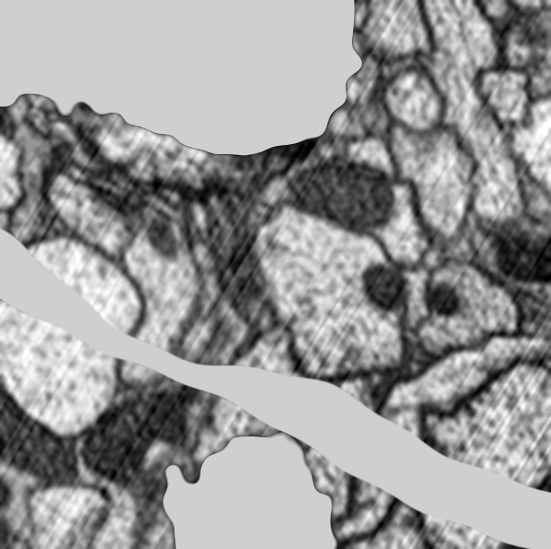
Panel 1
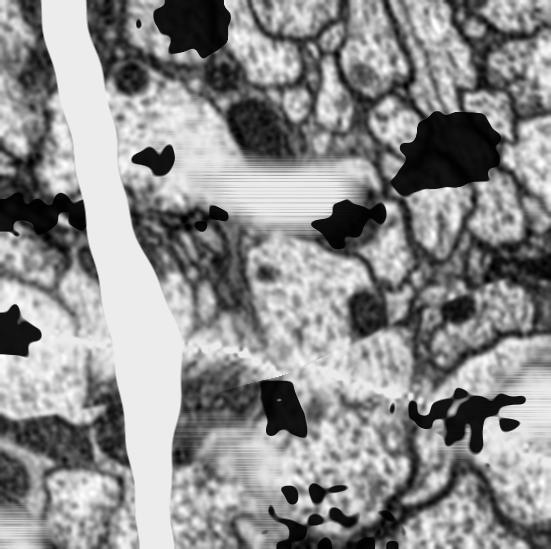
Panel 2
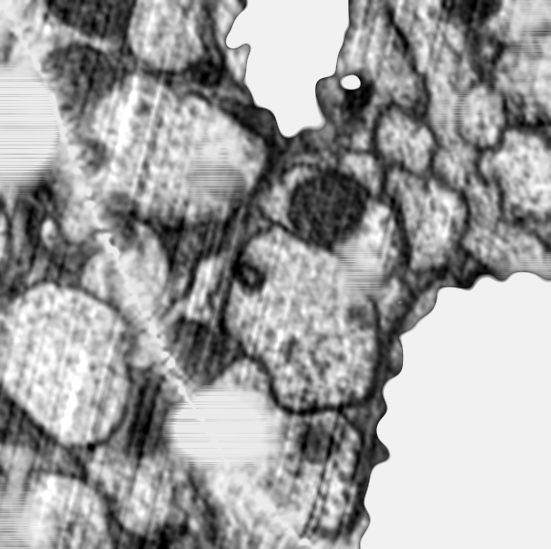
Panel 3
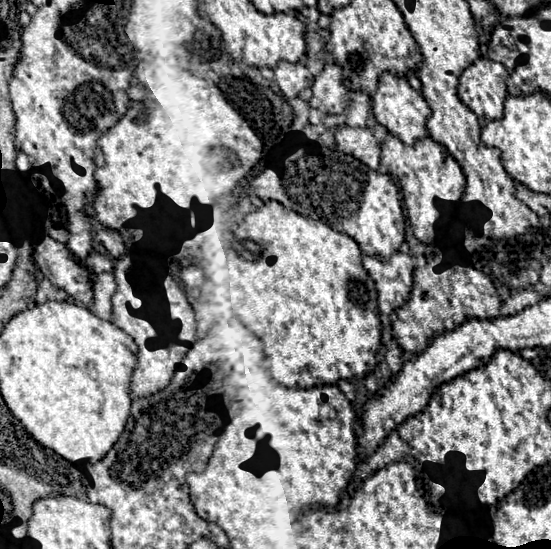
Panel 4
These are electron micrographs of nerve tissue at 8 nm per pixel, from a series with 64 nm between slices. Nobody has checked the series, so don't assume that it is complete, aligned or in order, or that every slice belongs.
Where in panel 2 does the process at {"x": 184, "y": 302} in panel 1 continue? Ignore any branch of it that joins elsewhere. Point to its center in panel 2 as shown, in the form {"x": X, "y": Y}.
{"x": 93, "y": 284}

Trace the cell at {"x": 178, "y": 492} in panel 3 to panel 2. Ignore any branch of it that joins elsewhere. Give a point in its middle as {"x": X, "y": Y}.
{"x": 251, "y": 533}

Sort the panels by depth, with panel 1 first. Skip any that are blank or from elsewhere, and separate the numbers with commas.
1, 2, 4, 3

